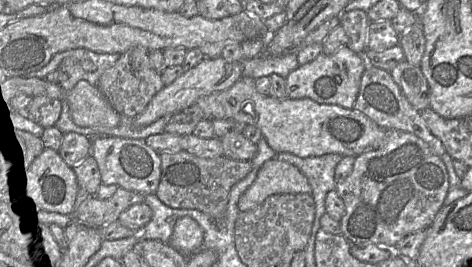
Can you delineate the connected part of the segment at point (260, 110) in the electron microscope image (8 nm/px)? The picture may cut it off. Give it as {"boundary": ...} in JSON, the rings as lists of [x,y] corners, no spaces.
{"boundary":[[[241,77],[229,89],[199,98],[182,112],[196,113],[203,119],[234,119],[255,125],[275,152],[288,152],[302,158],[329,153],[358,156],[377,149],[385,139],[385,130],[396,130],[381,128],[354,108],[321,104],[310,98],[277,99],[262,95],[255,88],[255,79],[250,77]]]}

